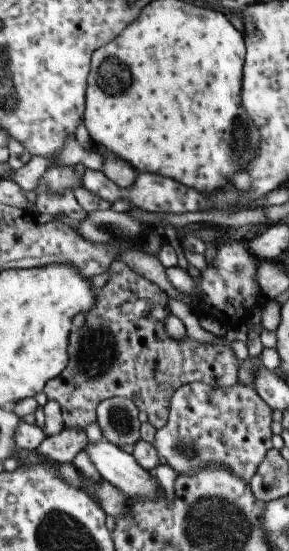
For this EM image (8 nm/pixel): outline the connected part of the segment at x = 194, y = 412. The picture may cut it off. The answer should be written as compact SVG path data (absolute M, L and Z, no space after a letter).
M202 382L183 385L171 399L167 424L156 431L153 443L160 457L165 457L177 474L185 474L189 467L198 470L211 464L212 466L225 466L232 473L238 475L245 482L253 478L257 467L263 462L267 453L273 448L271 423L273 410L261 399L252 385L237 383L232 387L209 386Z

